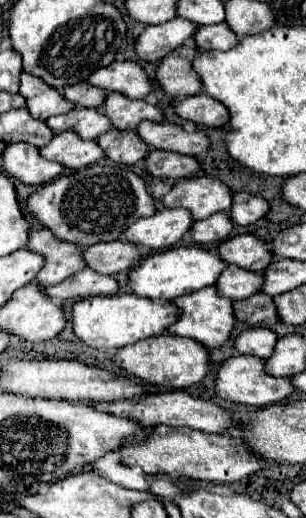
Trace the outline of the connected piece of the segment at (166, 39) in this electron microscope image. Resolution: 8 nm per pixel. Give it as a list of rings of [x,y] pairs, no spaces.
[[[175,17],[167,23],[149,25],[137,39],[137,55],[145,61],[161,61],[169,51],[185,45],[197,31],[189,19]]]

